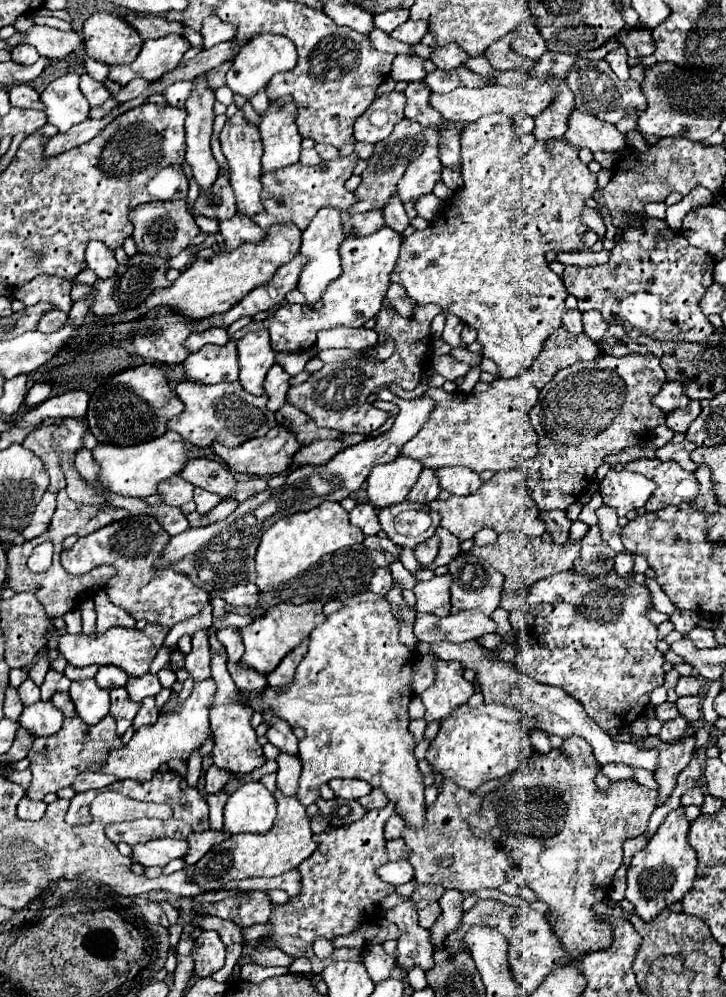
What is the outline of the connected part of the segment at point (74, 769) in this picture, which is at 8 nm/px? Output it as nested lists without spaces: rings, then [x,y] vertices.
[[[106,715],[98,725],[86,725],[80,717],[64,719],[62,729],[52,737],[38,737],[34,741],[32,751],[28,753],[32,783],[28,789],[30,799],[40,801],[46,793],[56,793],[68,785],[72,785],[74,777],[84,771],[96,771],[102,767],[104,757],[110,749],[120,749],[122,741],[116,735],[116,721]]]

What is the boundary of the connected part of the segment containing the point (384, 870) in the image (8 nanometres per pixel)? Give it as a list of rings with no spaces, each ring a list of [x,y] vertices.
[[[390,861],[378,869],[378,875],[382,881],[392,885],[404,885],[410,879],[414,879],[414,869],[408,861]]]

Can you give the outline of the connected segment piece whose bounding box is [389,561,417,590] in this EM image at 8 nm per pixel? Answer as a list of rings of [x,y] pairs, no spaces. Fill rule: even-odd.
[[[400,561],[389,566],[393,579],[399,583],[402,590],[412,589],[417,581]]]

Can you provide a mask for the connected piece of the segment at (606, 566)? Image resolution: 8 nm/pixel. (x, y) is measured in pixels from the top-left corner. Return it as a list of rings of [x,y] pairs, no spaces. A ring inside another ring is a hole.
[[[594,525],[588,529],[586,537],[580,543],[580,559],[576,559],[576,567],[572,567],[578,575],[584,575],[588,579],[596,575],[606,575],[614,569],[614,557],[616,553],[604,539],[600,537],[600,527]]]

